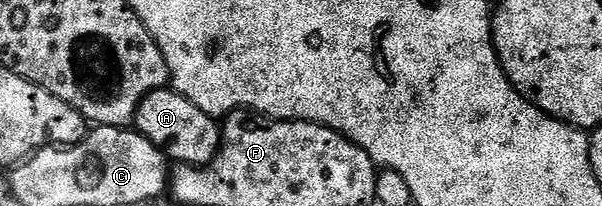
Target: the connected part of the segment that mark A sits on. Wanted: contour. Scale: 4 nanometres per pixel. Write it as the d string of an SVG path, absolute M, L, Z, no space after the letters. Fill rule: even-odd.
M165 88L150 92L136 109L136 133L146 136L173 163L182 166L204 166L220 151L221 123L211 118L198 104L190 104L177 90Z

